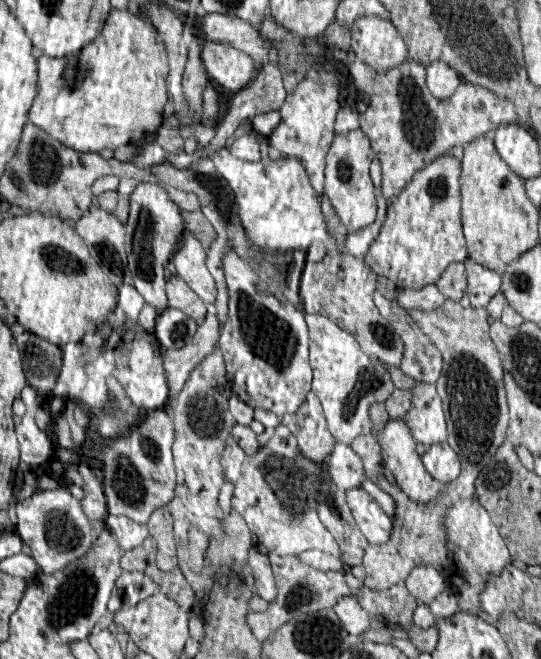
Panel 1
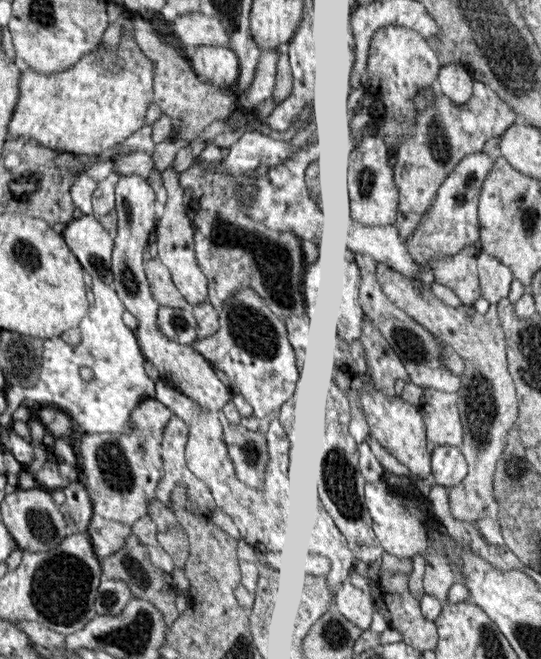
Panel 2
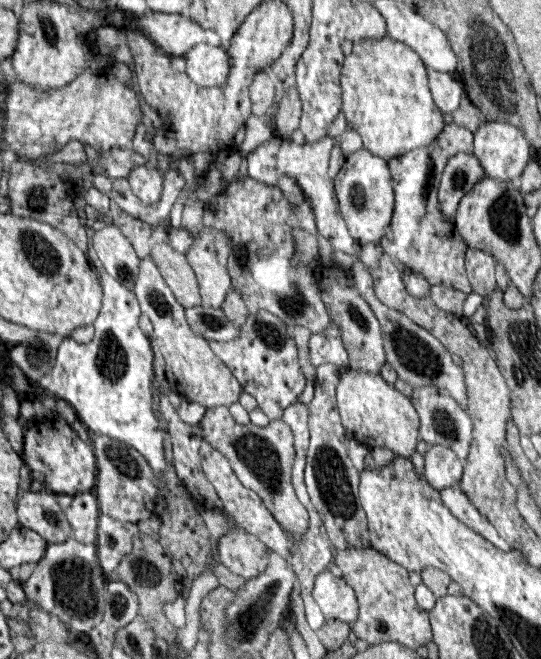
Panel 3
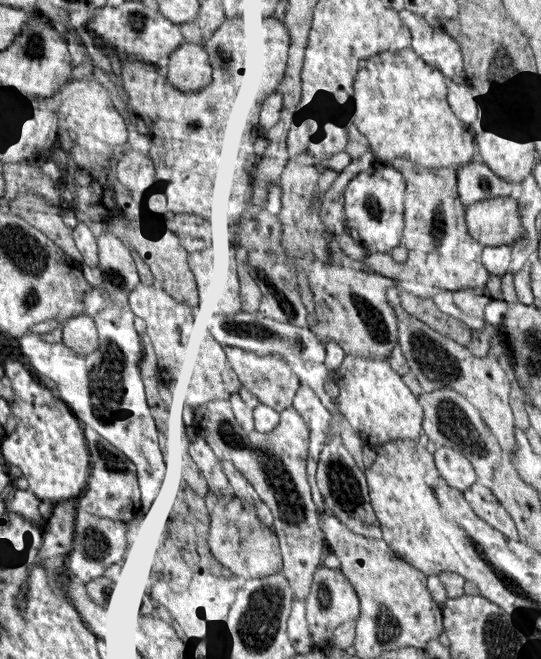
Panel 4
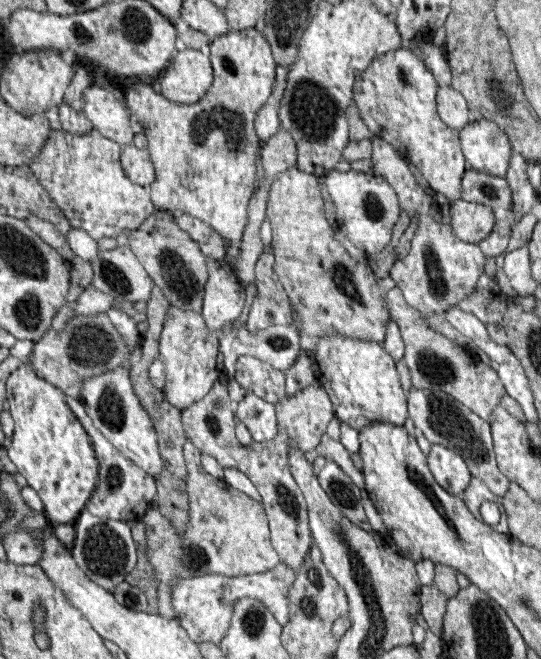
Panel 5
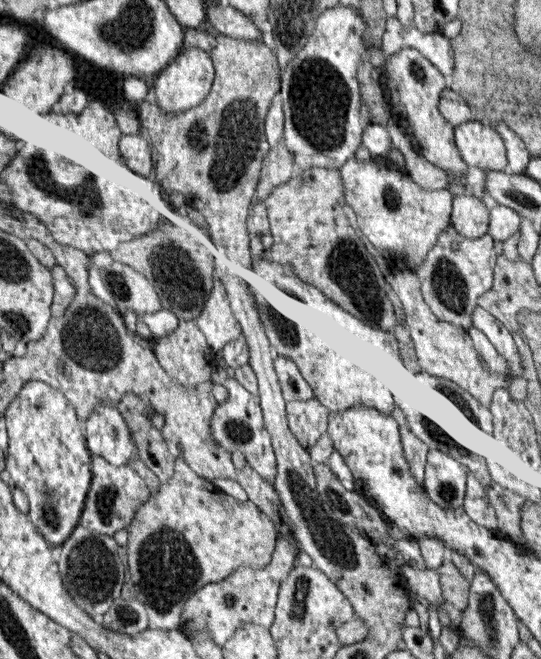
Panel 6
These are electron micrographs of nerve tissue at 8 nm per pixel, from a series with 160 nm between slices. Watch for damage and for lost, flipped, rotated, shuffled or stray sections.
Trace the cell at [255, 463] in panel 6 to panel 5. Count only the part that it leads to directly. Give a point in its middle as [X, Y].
[260, 417]

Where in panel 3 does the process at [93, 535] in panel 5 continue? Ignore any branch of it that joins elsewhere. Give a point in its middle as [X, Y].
[115, 540]

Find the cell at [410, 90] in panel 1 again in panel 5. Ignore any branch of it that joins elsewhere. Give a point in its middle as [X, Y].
[440, 271]

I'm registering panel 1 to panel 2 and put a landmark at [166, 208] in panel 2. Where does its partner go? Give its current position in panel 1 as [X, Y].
[182, 209]

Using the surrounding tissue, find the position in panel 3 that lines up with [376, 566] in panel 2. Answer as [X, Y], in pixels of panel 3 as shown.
[365, 566]

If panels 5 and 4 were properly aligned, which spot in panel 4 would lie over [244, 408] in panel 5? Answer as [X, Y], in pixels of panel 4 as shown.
[249, 409]

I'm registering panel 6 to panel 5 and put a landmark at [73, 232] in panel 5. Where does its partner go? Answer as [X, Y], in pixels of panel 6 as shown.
[69, 238]

